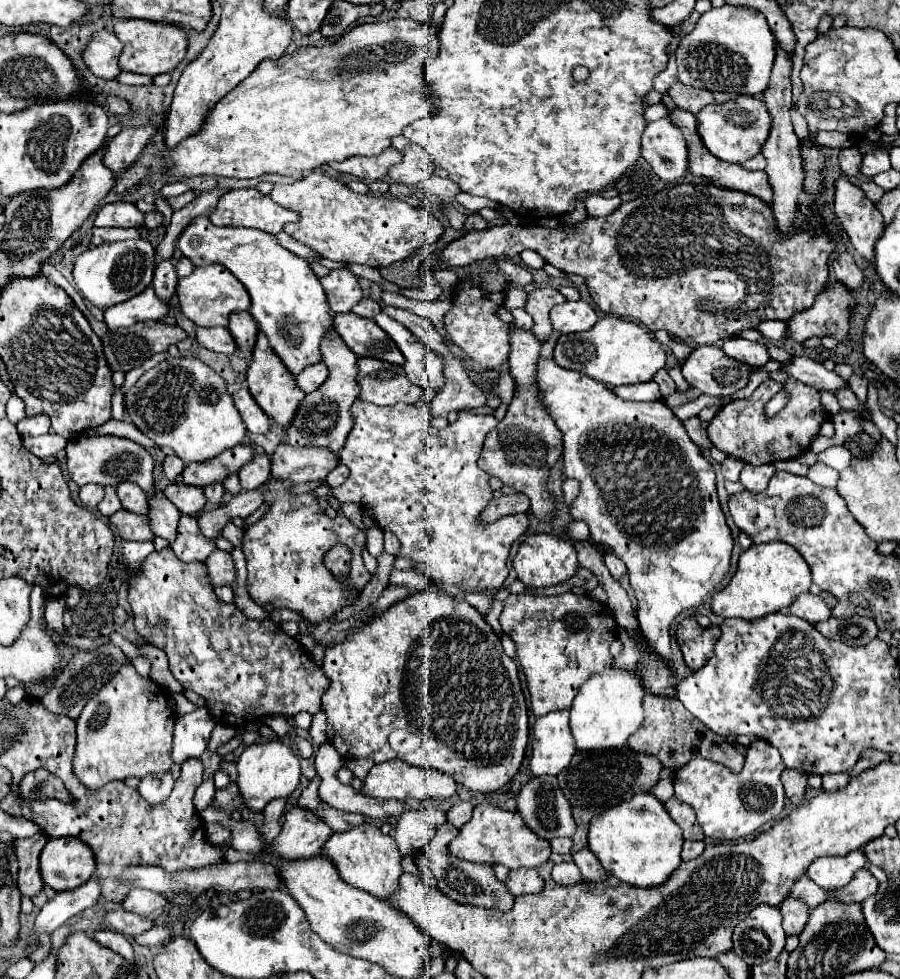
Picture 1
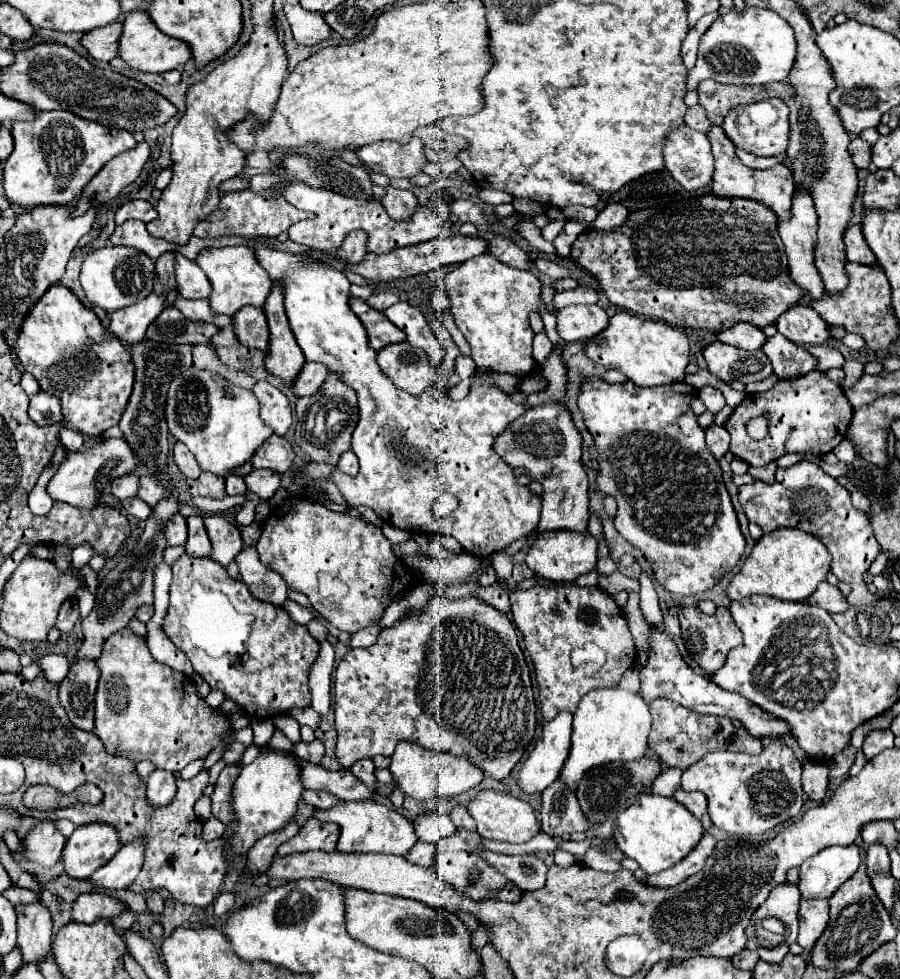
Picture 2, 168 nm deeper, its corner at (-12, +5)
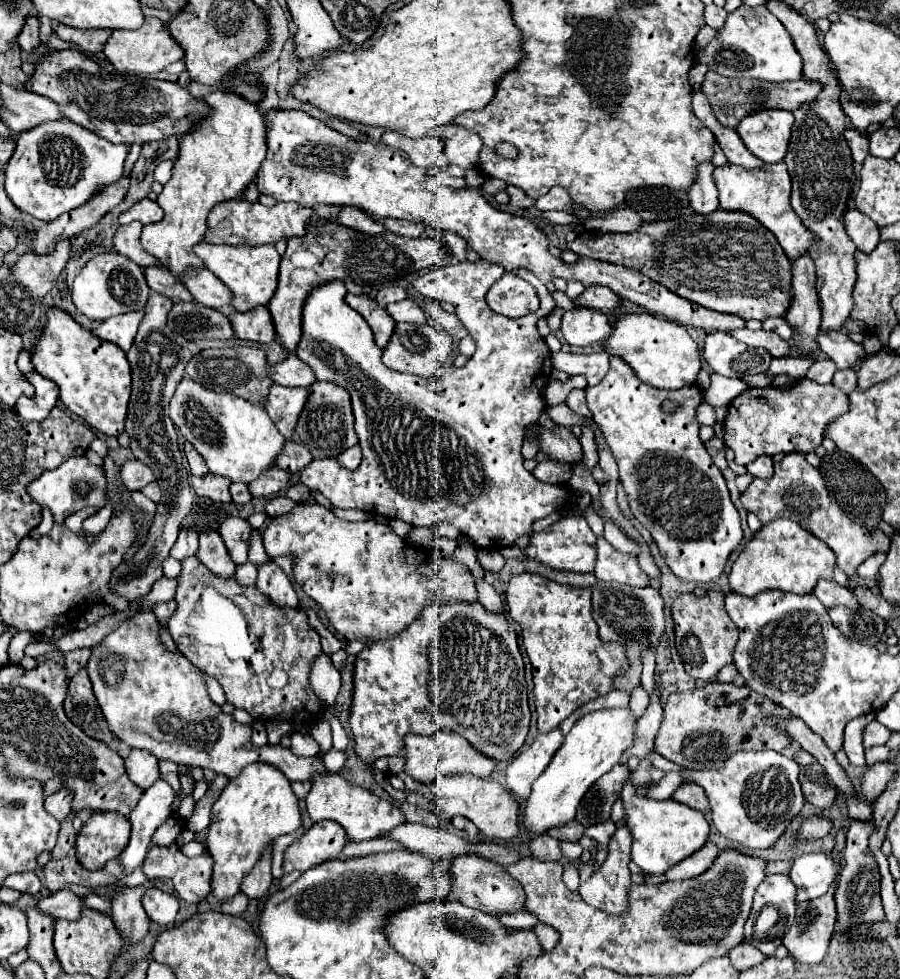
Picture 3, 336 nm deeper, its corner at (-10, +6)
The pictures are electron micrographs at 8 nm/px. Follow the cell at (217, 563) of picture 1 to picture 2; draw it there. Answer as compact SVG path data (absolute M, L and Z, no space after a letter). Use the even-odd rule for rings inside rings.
M244 547L234 561L238 563L242 583L256 599L272 605L282 605L288 599L284 579L260 563L254 547Z

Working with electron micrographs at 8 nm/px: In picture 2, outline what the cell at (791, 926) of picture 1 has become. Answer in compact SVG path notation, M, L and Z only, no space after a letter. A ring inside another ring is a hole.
M802 899L798 919L800 919L800 931L796 941L806 951L810 951L828 923L828 899Z

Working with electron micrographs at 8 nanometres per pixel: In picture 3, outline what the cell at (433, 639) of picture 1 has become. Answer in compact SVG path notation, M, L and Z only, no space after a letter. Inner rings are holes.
M456 602L456 604L428 604L420 618L412 622L412 626L404 628L396 638L386 640L386 642L370 642L358 656L356 656L356 668L354 668L354 702L350 710L350 726L356 738L356 754L366 760L374 762L376 758L382 756L394 756L400 754L404 748L404 736L406 734L426 734L432 736L438 730L452 730L460 736L464 736L476 750L484 752L488 758L494 758L496 762L508 762L512 760L514 752L524 744L526 734L528 734L528 724L530 724L530 710L528 710L528 696L526 696L526 680L524 680L524 662L520 656L520 648L516 646L516 630L510 620L504 616L488 612L482 604L466 604L466 602Z

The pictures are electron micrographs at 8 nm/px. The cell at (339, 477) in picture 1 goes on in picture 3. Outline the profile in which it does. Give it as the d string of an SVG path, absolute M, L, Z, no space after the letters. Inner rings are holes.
M352 446L348 450L344 450L344 454L340 454L336 458L344 468L348 470L356 470L360 466L360 460L362 460L362 452L360 452L360 446Z

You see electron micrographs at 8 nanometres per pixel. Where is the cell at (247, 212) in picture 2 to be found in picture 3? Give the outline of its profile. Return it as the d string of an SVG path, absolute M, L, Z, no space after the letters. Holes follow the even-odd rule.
M228 200L222 202L212 210L208 216L208 234L206 242L210 244L232 244L232 246L260 246L260 244L276 244L278 240L288 238L300 238L306 234L306 226L312 218L314 210L300 206L296 202L278 202L272 208L266 208L264 204L256 202L250 204L246 200Z

